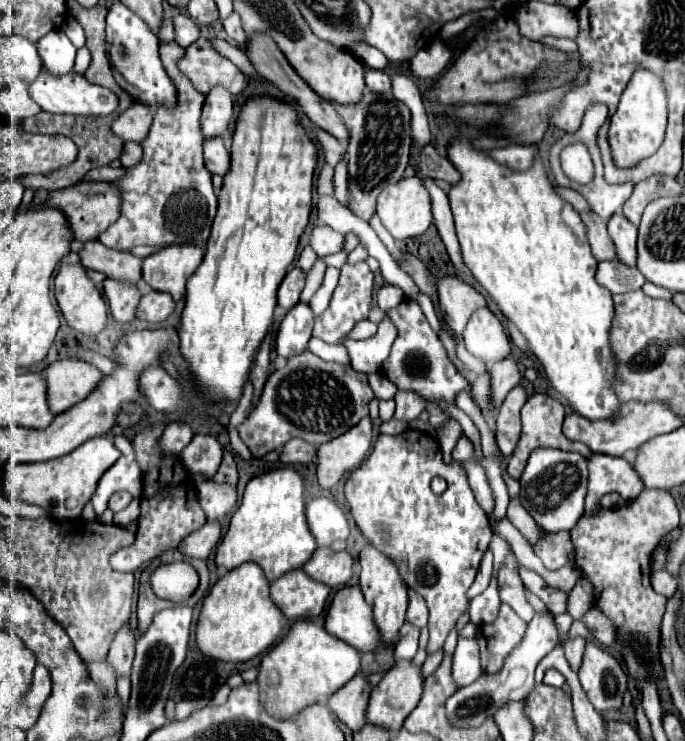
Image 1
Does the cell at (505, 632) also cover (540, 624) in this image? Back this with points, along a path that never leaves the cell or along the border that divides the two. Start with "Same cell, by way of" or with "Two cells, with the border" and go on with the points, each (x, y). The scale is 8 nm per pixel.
Two cells, with the border (483, 673), (496, 673), (502, 669), (511, 651), (514, 651), (515, 647), (522, 643), (528, 623)

